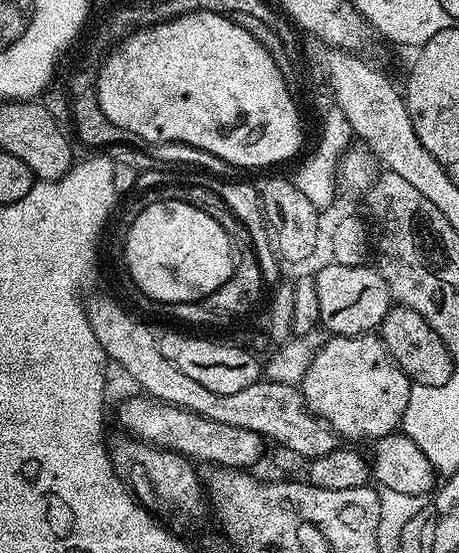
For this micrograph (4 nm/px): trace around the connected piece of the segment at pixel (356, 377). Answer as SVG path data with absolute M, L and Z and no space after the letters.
M375 334L331 336L317 350L301 381L303 401L312 415L326 421L340 437L368 442L394 433L402 425L411 386Z

